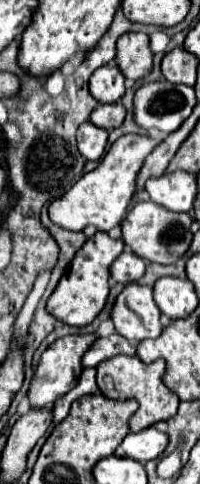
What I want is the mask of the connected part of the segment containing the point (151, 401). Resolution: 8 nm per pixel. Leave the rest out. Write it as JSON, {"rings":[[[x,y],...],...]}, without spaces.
{"rings":[[[128,355],[112,357],[112,359],[102,361],[98,365],[96,377],[98,377],[98,387],[100,387],[104,397],[118,399],[118,401],[124,401],[124,399],[136,399],[138,401],[140,409],[138,409],[138,413],[132,415],[132,421],[130,421],[132,433],[140,433],[140,431],[152,427],[154,423],[166,421],[166,419],[176,415],[180,399],[164,385],[164,381],[162,381],[164,371],[166,371],[164,359],[158,359],[150,365],[146,365],[146,363],[140,363],[138,357],[128,357]]]}

